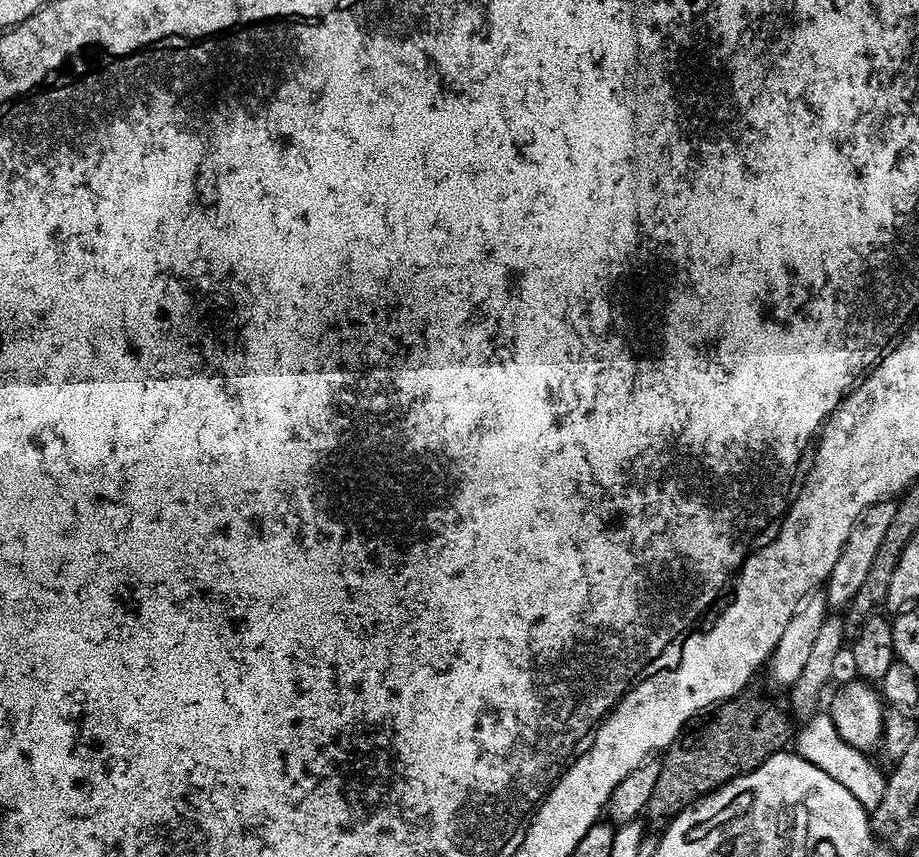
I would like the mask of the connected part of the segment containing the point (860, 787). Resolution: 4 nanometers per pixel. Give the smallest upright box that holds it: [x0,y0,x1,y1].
[797,712,888,812]

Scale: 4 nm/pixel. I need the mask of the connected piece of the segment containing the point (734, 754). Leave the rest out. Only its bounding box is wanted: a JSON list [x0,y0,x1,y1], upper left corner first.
[646,702,793,825]

